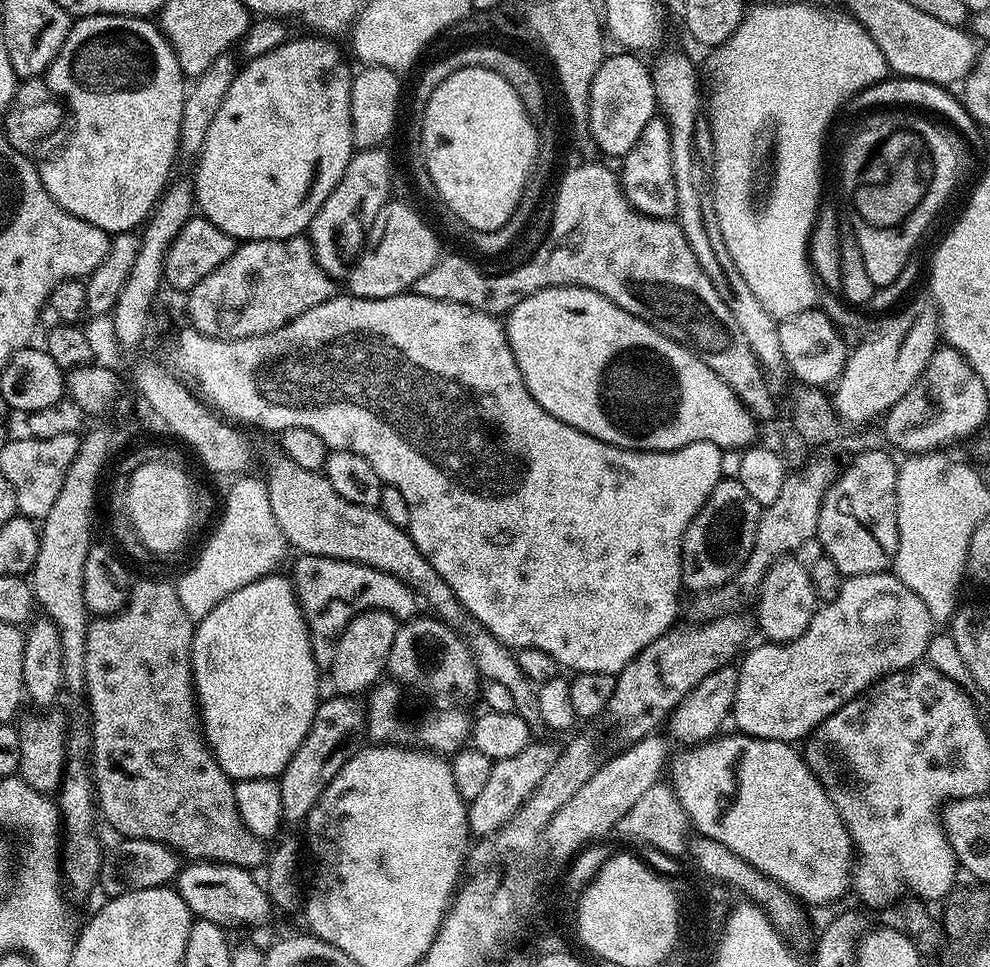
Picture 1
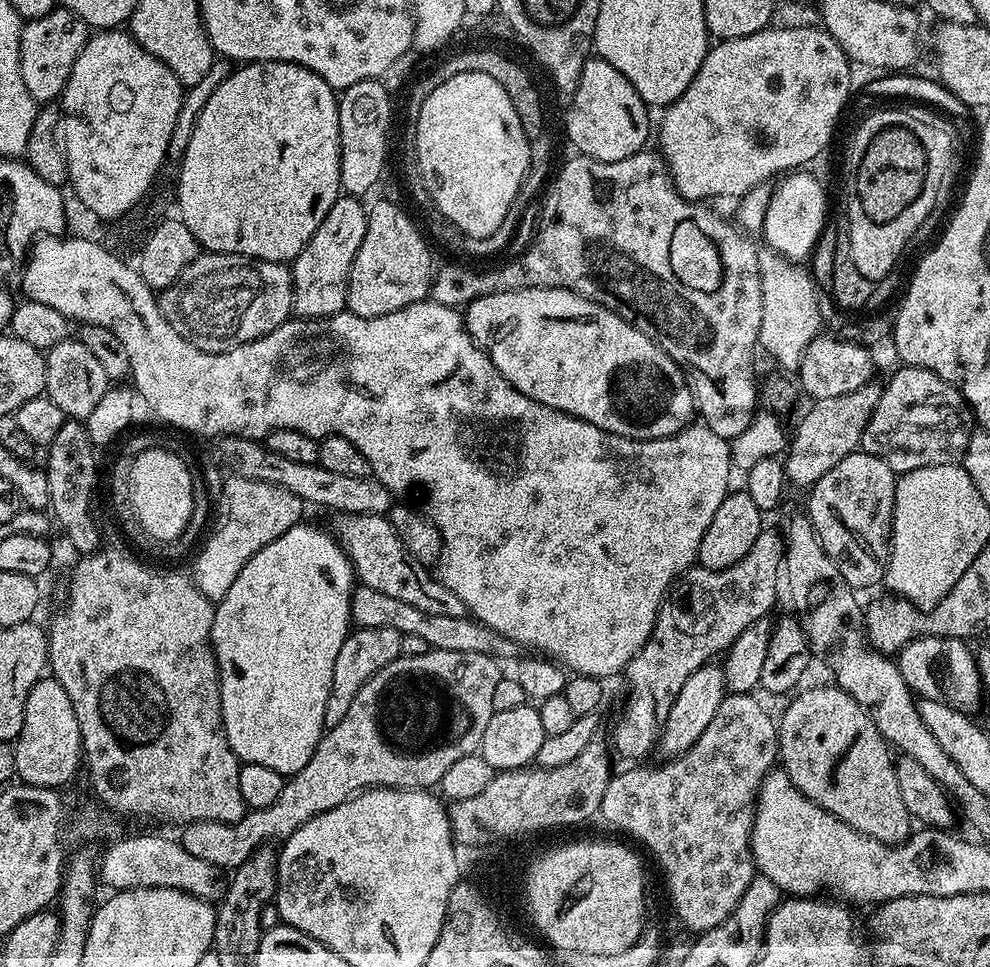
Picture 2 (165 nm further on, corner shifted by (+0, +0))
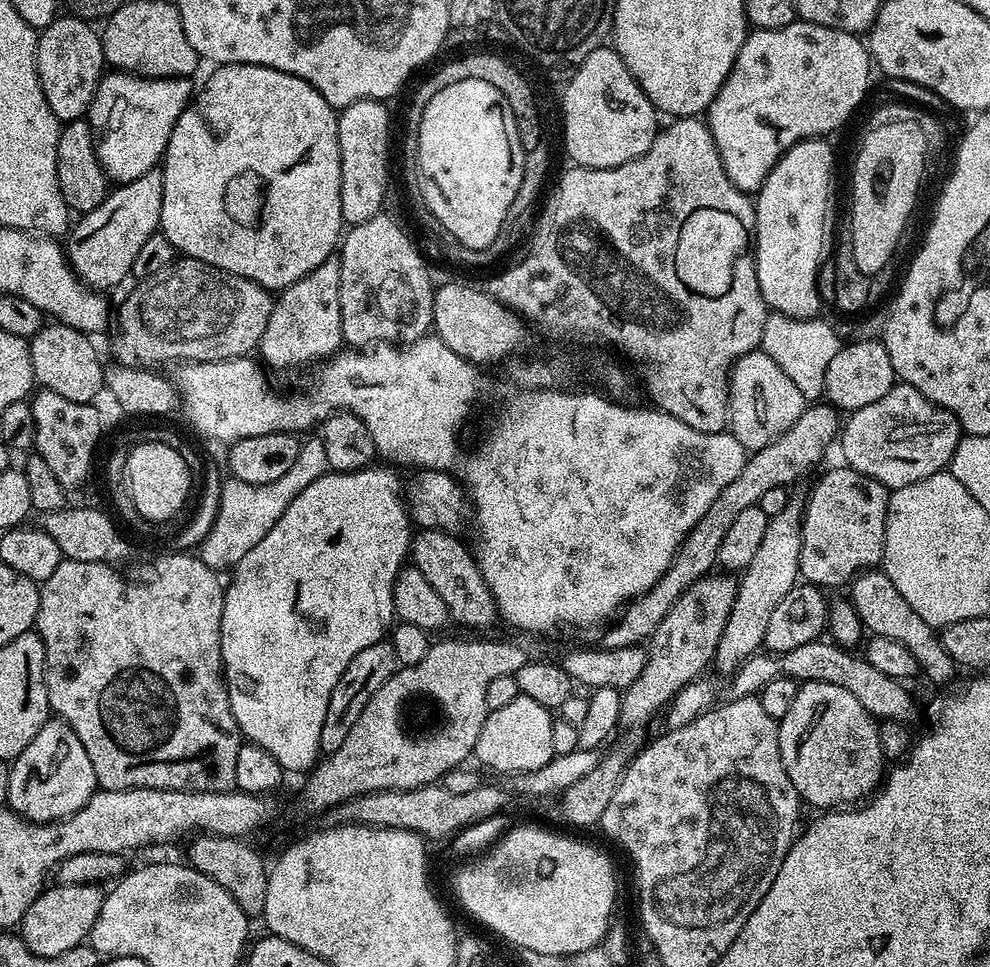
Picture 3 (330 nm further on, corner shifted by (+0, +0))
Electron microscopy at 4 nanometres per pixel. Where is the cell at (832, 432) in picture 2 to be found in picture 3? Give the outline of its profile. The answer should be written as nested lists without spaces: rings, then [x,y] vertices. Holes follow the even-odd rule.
[[[789,499],[784,509],[779,514],[769,516],[766,534],[762,538],[762,543],[758,545],[758,551],[754,553],[750,566],[746,566],[739,573],[738,583],[736,585],[736,601],[730,610],[730,618],[726,618],[726,626],[722,630],[722,638],[718,638],[716,655],[714,657],[714,668],[725,674],[731,674],[741,668],[751,656],[764,648],[764,639],[766,638],[766,626],[770,623],[771,616],[774,615],[774,609],[786,594],[801,579],[800,574],[800,551],[802,550],[802,526],[804,525],[804,505],[803,499]]]

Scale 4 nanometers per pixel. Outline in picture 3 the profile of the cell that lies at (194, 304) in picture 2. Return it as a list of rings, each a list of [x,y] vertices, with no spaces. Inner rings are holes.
[[[177,258],[172,261],[170,266],[166,266],[166,270],[162,270],[158,275],[152,277],[151,280],[143,281],[142,287],[136,288],[124,300],[124,305],[120,308],[120,337],[116,340],[116,356],[115,359],[122,364],[131,364],[133,366],[143,365],[144,360],[180,360],[179,362],[214,362],[215,360],[238,360],[249,355],[248,352],[257,347],[262,338],[262,334],[266,330],[266,322],[270,322],[270,310],[274,303],[274,296],[271,291],[262,286],[258,286],[258,282],[250,282],[250,278],[242,278],[238,274],[230,274],[223,272],[220,268],[210,266],[201,260],[190,260],[187,258]]]

